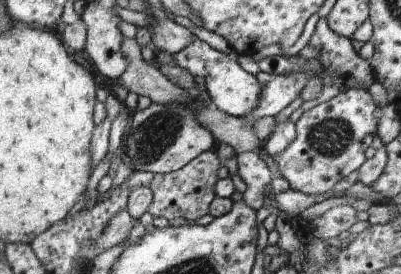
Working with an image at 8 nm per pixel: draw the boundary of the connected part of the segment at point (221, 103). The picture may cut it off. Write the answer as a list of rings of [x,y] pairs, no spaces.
[[[196,37],[191,45],[174,55],[173,61],[176,66],[183,68],[192,76],[201,78],[204,81],[204,89],[208,91],[210,99],[218,110],[230,116],[242,118],[256,108],[256,105],[259,103],[261,88],[256,77],[246,73],[238,65],[237,55],[238,53],[234,49],[229,55],[212,49],[208,43],[200,41]]]

